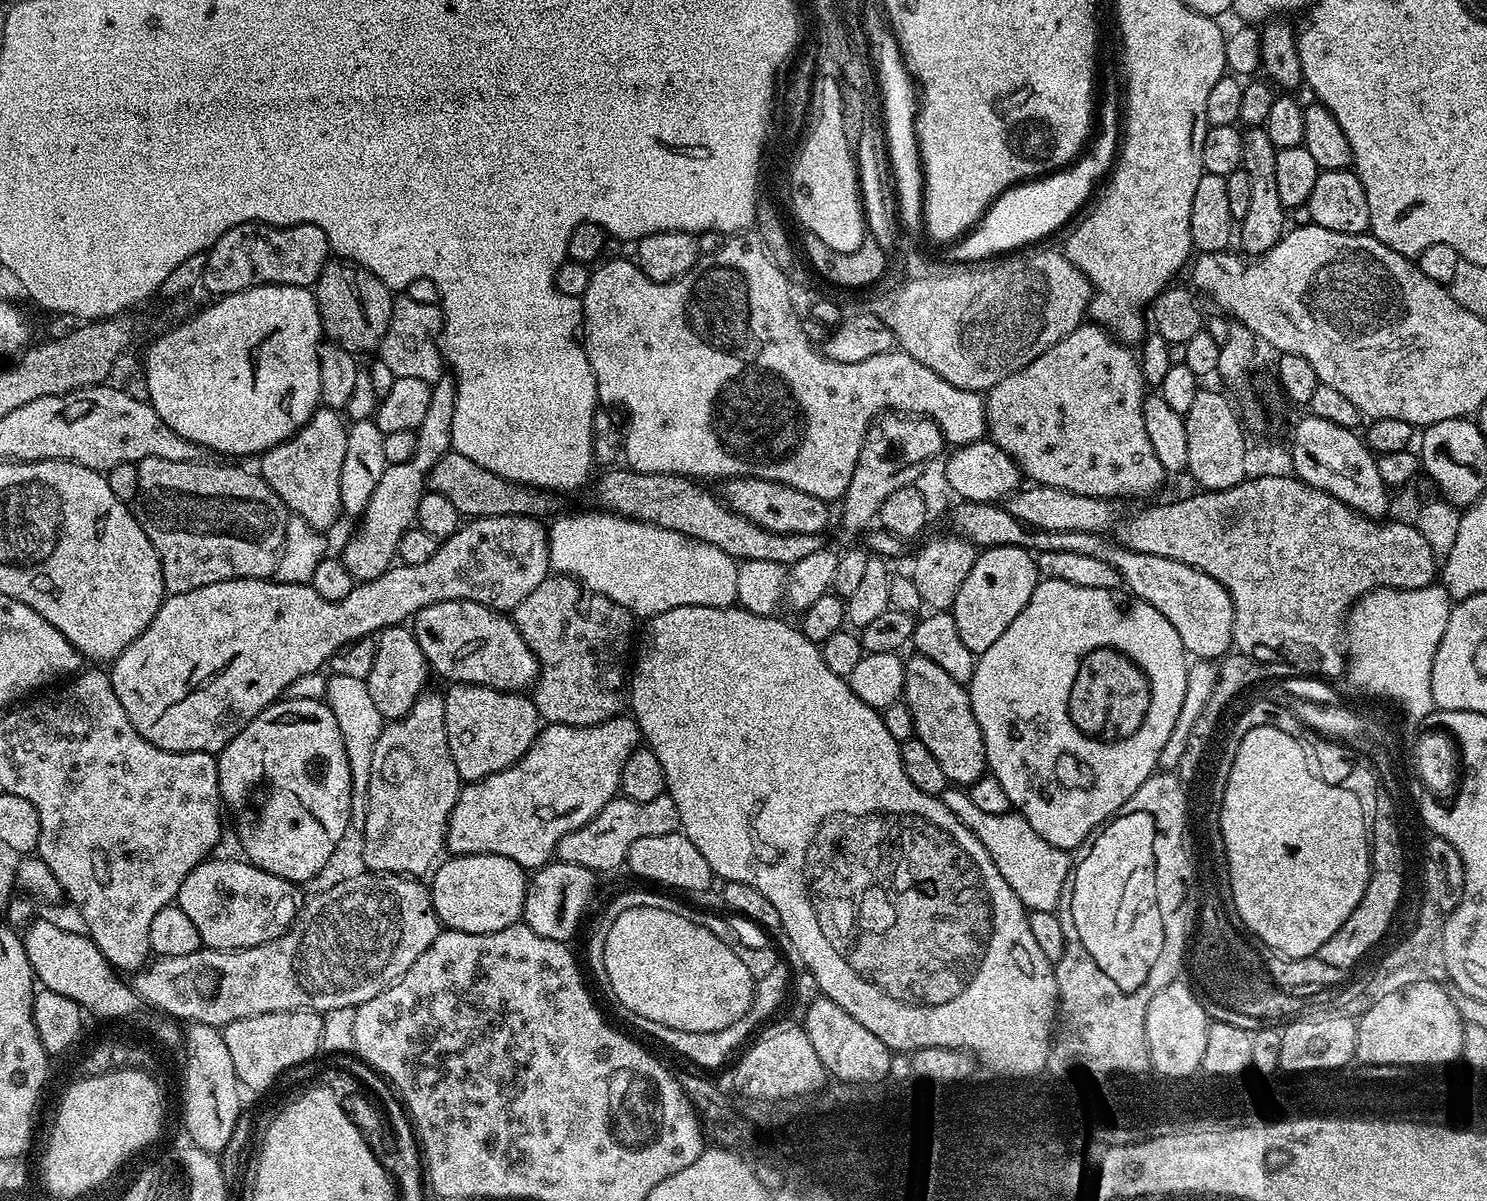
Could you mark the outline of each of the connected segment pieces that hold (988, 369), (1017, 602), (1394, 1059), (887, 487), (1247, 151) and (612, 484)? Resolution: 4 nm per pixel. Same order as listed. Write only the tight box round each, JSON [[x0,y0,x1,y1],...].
[[890,246,1094,394],[950,546,1041,654],[1355,979,1464,1066],[839,414,946,533],[1238,126,1286,258],[596,466,826,566]]

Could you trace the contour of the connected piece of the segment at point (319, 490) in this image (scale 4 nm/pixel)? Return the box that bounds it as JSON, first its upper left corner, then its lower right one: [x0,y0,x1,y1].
[258,407,348,530]

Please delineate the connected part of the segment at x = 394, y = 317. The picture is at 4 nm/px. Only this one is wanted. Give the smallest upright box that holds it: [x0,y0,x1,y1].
[378,294,446,385]

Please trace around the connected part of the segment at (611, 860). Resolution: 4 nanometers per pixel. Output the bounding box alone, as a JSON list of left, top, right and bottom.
[555,794,680,873]

